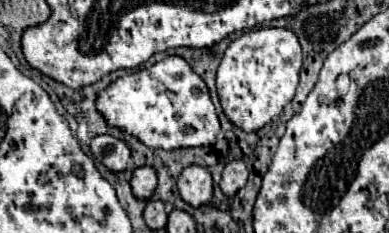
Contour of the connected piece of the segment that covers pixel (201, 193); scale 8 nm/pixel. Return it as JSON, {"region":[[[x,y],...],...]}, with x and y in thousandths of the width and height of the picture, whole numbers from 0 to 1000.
{"region":[[[491,704],[481,721],[470,721],[460,773],[455,773],[455,807],[465,850],[491,876],[491,884],[517,884],[532,876],[548,850],[548,764],[542,738],[522,712]]]}

